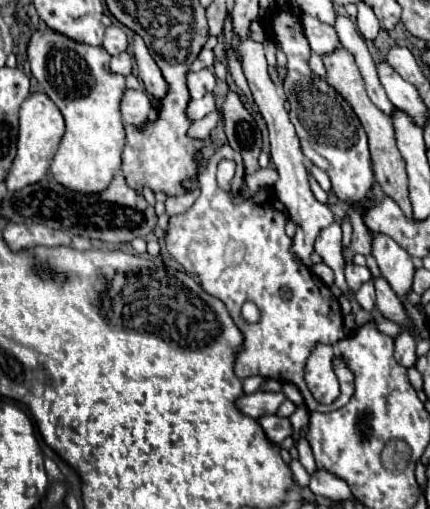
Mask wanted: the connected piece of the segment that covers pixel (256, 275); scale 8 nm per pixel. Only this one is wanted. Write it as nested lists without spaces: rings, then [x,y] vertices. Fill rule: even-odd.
[[[229,145],[221,147],[209,159],[207,167],[201,167],[201,155],[197,159],[201,195],[185,215],[169,219],[165,241],[171,257],[181,263],[187,273],[193,273],[201,279],[205,293],[225,303],[231,319],[243,333],[243,345],[235,355],[235,375],[239,379],[261,375],[279,383],[293,383],[303,393],[309,411],[327,413],[341,409],[351,399],[351,393],[341,393],[331,405],[321,405],[313,399],[303,381],[303,369],[311,349],[317,343],[333,345],[341,341],[345,333],[343,313],[337,299],[291,249],[291,239],[285,233],[287,209],[283,209],[273,193],[269,195],[265,191],[259,191],[255,197],[249,197],[239,205],[231,203],[229,193],[217,185],[215,177],[219,161],[233,159],[237,163],[237,179],[231,181],[231,191],[239,191],[243,183],[243,161]],[[283,285],[293,293],[289,301],[283,301],[279,295],[279,287]],[[245,301],[251,301],[259,307],[261,319],[257,323],[247,323],[241,317],[241,307]]]

